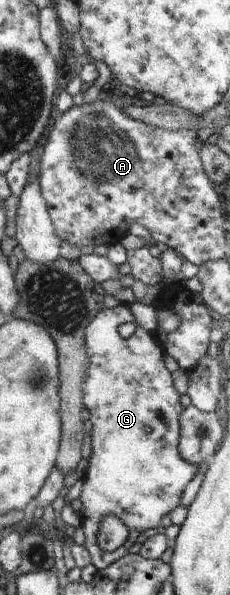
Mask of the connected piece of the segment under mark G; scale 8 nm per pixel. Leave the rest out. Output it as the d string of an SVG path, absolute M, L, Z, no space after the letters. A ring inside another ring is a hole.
M119 304L110 309L103 307L85 329L89 366L83 387L83 404L85 411L91 415L93 428L92 453L79 495L82 502L79 520L84 529L85 546L90 552L91 563L98 570L110 567L110 564L128 555L131 545L141 539L142 531L158 527L163 515L181 505L182 492L198 472L198 465L187 463L178 454L179 417L183 407L174 388L172 374L164 364L166 353L162 344L156 343L155 333L140 326L136 326L134 333L126 339L118 334L120 325L134 321L129 304ZM108 514L117 515L129 529L129 538L124 547L113 552L105 552L97 547L96 534L102 516Z

